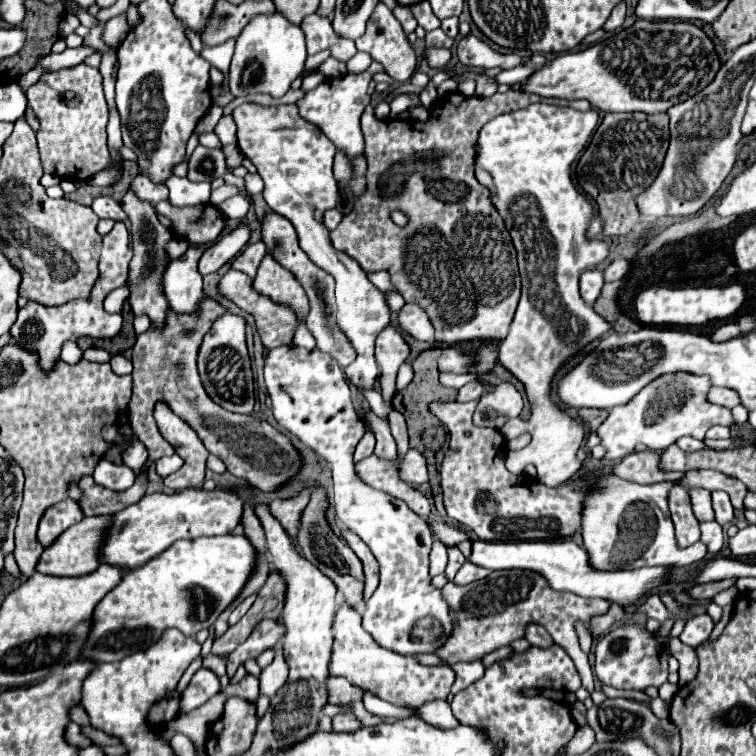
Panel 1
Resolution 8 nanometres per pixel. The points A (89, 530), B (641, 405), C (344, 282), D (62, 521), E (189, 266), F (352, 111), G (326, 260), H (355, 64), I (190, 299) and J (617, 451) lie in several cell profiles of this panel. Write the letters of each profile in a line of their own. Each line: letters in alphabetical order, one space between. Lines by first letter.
A
B J
C G
D
E I
F
H

